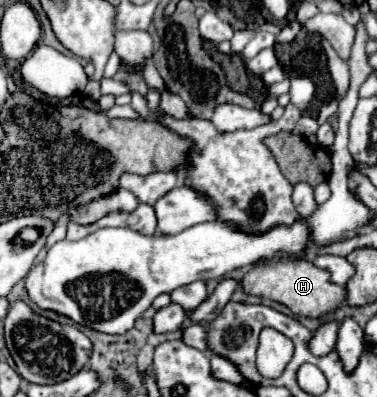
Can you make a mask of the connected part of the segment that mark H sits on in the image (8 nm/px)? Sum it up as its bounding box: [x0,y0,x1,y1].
[242,260,346,318]

